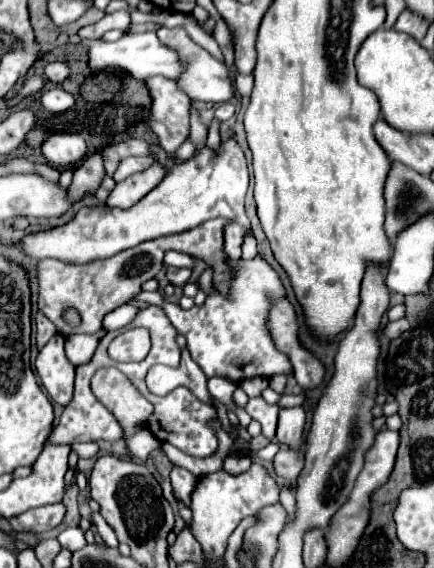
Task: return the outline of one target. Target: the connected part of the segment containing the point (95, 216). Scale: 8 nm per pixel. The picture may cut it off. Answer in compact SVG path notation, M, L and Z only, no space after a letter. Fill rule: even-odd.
M230 137L227 141L221 141L218 150L214 150L211 156L209 156L208 148L201 150L188 158L186 162L182 164L174 164L166 176L162 178L162 182L150 190L136 206L128 208L128 210L120 210L120 208L110 208L106 204L98 204L98 206L86 206L82 210L78 210L76 218L64 226L58 226L54 230L48 230L48 232L40 232L40 234L32 234L32 236L26 236L22 240L22 248L42 260L42 258L58 258L58 260L66 260L66 262L72 262L72 264L86 264L86 262L92 262L96 258L110 258L122 250L128 250L140 242L146 242L146 240L154 240L154 238L160 238L160 236L168 236L168 234L178 234L178 232L186 232L190 228L196 228L198 224L206 222L206 220L212 220L212 218L230 218L234 222L240 222L244 224L245 228L250 228L250 222L244 214L244 196L246 196L246 190L248 190L248 168L246 168L246 158L244 158L244 152L240 148L239 144L233 137Z

